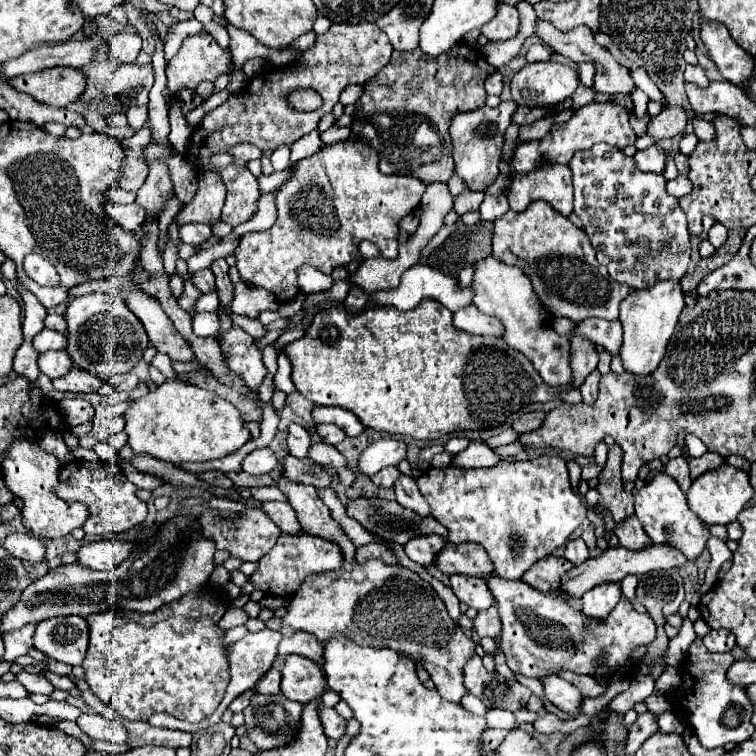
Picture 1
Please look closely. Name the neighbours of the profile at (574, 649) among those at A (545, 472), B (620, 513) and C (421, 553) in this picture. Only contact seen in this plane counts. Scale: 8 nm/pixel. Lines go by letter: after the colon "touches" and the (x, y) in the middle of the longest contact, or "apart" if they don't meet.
A: touches (506, 578)
B: apart
C: apart

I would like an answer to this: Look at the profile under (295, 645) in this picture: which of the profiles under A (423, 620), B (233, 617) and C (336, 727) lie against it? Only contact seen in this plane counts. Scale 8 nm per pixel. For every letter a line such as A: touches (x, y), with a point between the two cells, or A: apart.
A: touches (307, 633)
B: apart
C: apart

